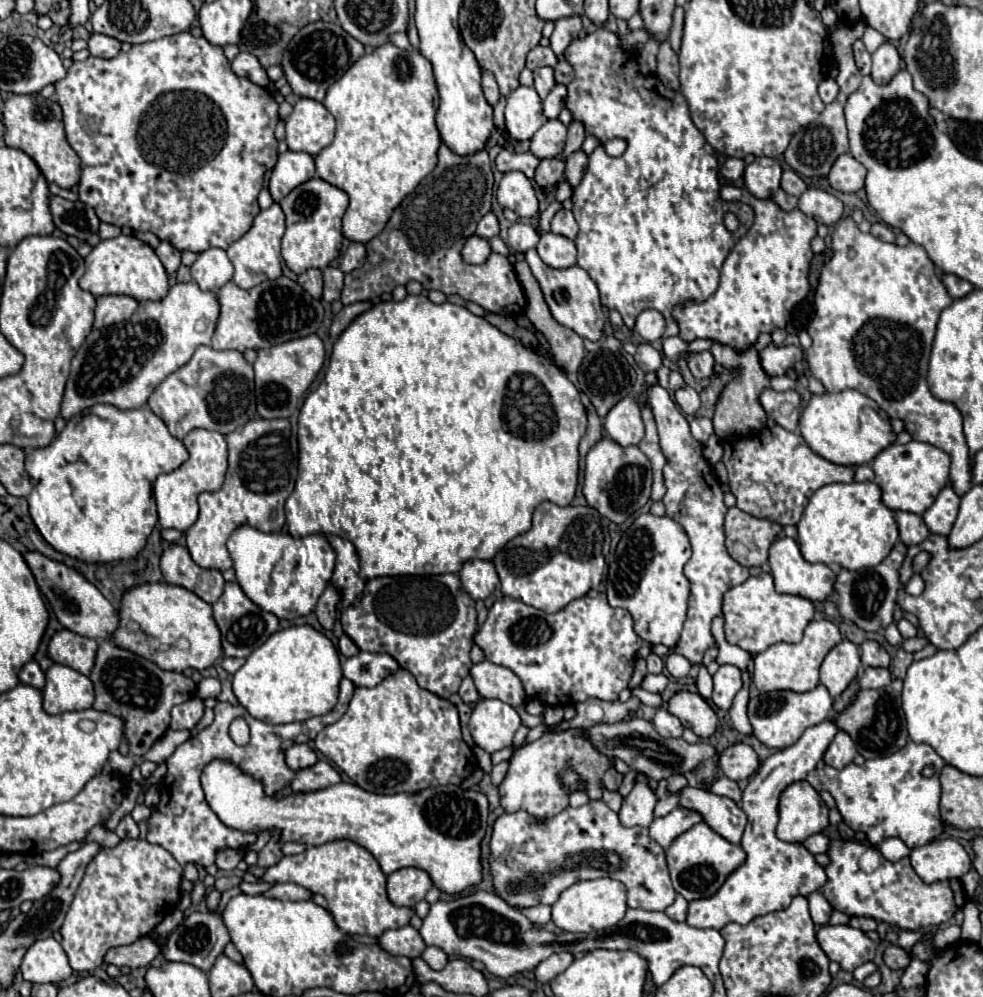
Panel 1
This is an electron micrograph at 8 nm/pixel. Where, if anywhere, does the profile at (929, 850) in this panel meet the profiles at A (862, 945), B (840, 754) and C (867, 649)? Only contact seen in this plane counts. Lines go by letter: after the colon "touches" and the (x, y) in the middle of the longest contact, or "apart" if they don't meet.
A: apart
B: apart
C: apart

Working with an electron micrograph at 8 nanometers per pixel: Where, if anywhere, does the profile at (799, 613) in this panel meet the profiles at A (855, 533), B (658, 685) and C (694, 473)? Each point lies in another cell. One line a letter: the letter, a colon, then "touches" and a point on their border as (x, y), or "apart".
A: apart
B: apart
C: touches (727, 591)

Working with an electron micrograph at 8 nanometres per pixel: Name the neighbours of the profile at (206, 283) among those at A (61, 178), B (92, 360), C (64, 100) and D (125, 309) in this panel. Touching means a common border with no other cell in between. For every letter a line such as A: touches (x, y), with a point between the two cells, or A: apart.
A: apart
B: touches (200, 287)
C: touches (212, 247)
D: apart

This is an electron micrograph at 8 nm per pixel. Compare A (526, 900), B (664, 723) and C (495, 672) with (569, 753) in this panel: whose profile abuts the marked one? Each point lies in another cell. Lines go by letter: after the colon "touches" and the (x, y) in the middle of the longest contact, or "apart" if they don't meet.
A: touches (535, 815)
B: apart
C: apart

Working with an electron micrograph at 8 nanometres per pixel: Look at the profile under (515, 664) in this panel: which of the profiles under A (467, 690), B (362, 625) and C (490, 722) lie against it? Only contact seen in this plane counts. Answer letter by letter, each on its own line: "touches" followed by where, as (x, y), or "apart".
A: apart
B: touches (473, 635)
C: apart

